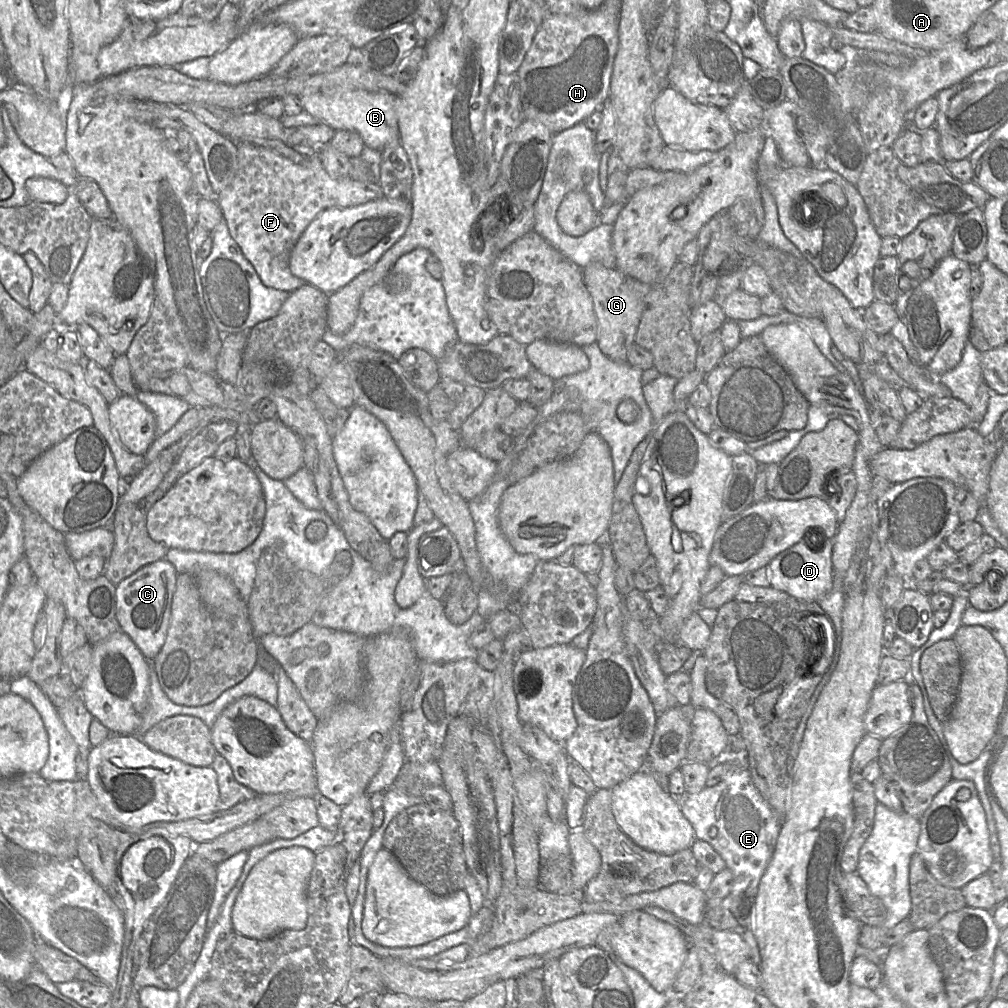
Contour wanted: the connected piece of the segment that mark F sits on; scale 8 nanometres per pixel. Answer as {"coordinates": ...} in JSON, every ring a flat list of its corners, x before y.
{"coordinates":[[251,143,237,145,238,169,232,182,217,195,224,220,231,237,256,270,261,282,267,286,291,293,305,285,289,268,292,249,307,226,323,211,332,207,349,207,382,196,379,183,368,184,351,178,333,179,319,157,297,164,270,148]]}

